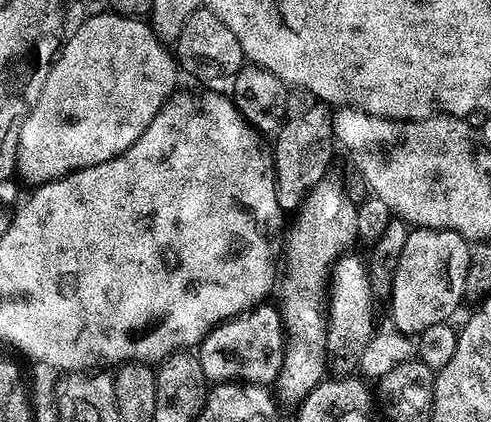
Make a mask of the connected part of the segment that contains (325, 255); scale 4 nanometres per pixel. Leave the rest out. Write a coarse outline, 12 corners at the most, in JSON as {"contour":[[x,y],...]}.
{"contour":[[309,192],[284,251],[286,334],[275,394],[302,402],[325,378],[322,292],[357,238],[353,204]]}

